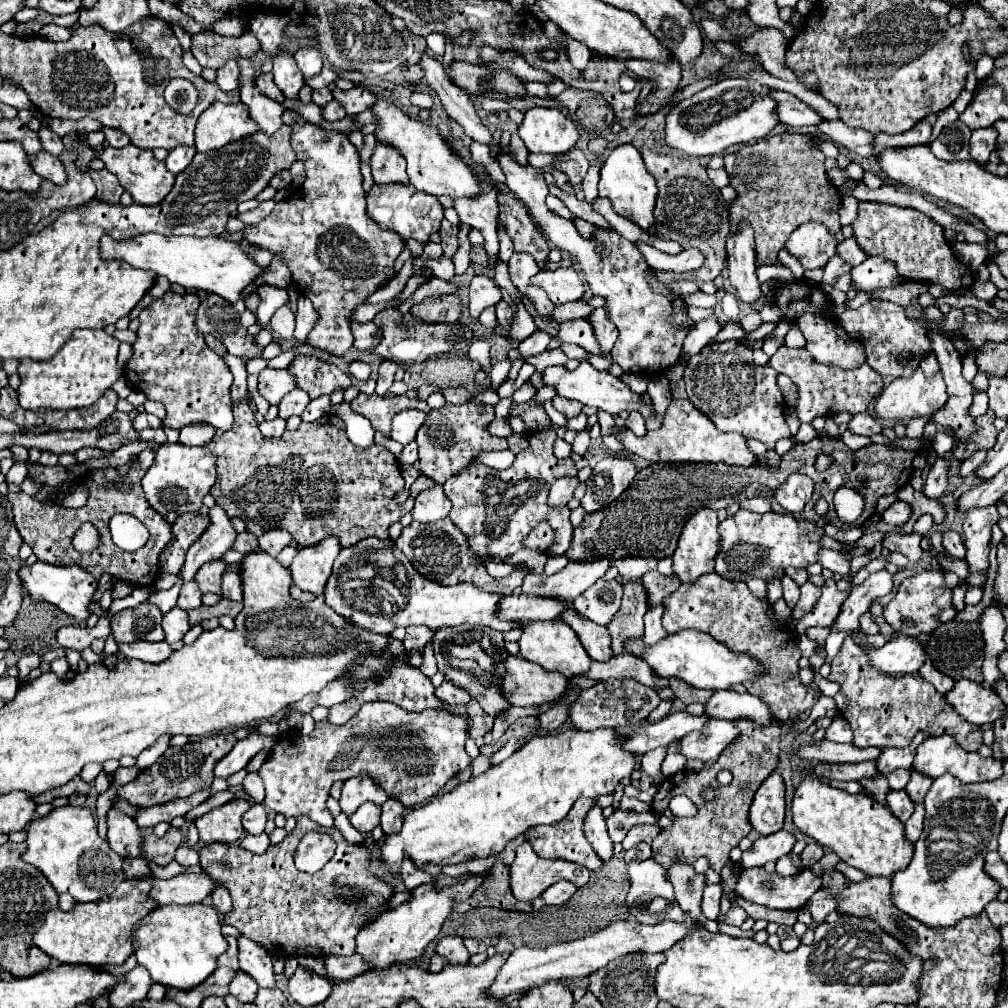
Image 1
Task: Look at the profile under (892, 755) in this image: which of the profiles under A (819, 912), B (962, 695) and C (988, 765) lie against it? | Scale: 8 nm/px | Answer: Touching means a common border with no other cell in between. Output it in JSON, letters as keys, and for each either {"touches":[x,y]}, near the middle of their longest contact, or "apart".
{"A":"apart","B":"apart","C":{"touches":[916,751]}}

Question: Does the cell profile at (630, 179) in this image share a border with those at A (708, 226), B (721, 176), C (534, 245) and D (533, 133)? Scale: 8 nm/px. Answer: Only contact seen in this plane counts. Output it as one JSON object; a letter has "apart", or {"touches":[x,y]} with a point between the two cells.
{"A":{"touches":[657,188]},"B":"apart","C":"apart","D":"apart"}

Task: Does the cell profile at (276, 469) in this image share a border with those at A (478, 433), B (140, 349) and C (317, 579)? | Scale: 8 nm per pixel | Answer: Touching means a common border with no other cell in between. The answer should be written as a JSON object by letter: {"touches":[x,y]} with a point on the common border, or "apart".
{"A":{"touches":[429,478]},"B":{"touches":[232,423]},"C":{"touches":[323,539]}}

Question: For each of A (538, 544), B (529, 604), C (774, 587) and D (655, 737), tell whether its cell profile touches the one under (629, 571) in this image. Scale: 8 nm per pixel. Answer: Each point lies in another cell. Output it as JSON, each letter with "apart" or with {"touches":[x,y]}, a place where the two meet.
{"A":"apart","B":"apart","C":"apart","D":"apart"}

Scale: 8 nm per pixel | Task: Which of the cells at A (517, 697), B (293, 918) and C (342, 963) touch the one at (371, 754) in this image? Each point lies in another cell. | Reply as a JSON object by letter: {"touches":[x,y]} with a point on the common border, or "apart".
{"A":"apart","B":{"touches":[315,821]},"C":"apart"}

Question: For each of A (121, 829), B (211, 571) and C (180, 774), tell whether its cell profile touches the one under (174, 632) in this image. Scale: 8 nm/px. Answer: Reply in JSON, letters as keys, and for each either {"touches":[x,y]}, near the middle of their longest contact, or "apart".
{"A":"apart","B":"apart","C":"apart"}

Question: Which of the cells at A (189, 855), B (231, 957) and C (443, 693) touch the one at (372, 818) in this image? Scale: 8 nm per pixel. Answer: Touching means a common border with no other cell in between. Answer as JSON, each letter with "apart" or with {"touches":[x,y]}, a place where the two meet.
{"A":"apart","B":"apart","C":"apart"}

